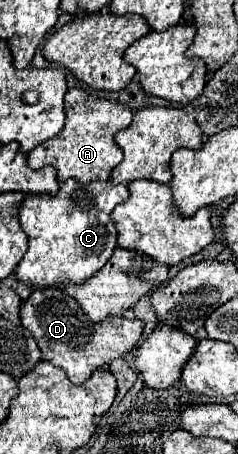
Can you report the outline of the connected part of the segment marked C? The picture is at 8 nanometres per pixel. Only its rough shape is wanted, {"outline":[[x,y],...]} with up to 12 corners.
{"outline":[[124,183],[28,193],[16,277],[82,283],[112,257]]}

